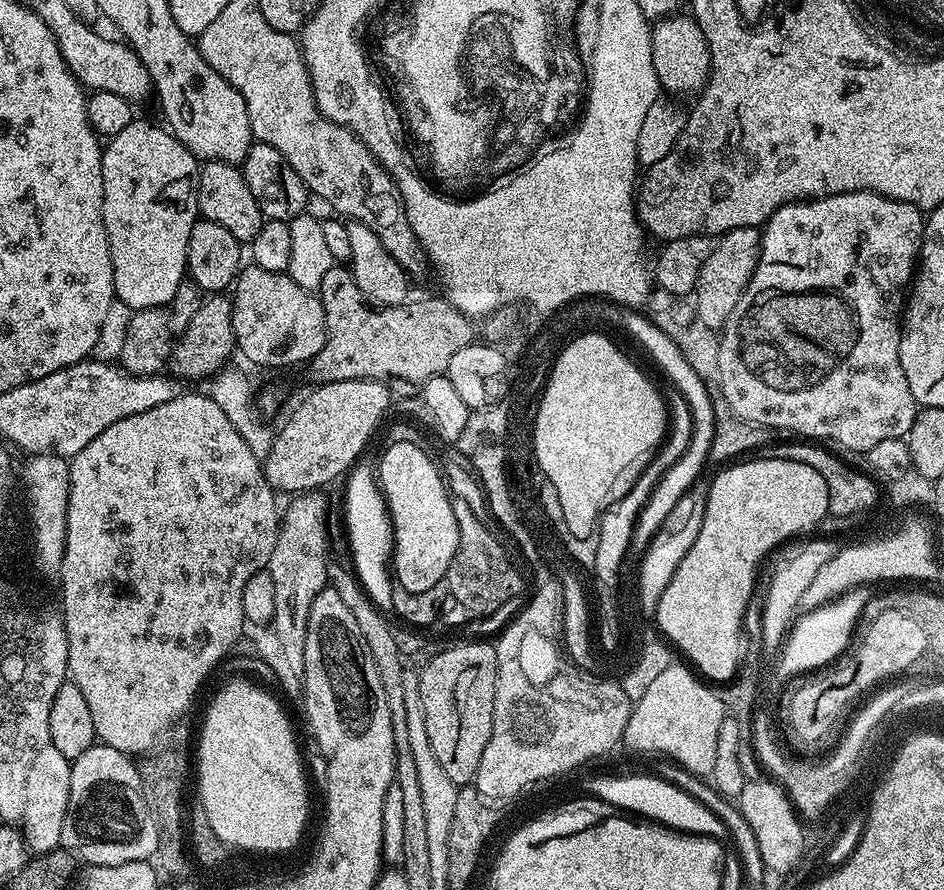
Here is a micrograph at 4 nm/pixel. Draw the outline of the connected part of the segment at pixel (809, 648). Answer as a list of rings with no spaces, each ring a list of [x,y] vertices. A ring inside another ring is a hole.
[[[864,586],[852,588],[842,593],[836,600],[831,600],[829,604],[824,604],[812,612],[805,612],[805,620],[780,652],[780,656],[784,659],[782,672],[795,673],[805,669],[810,673],[813,665],[820,665],[824,660],[832,663],[843,652],[849,651],[853,643],[852,631],[855,630],[856,623],[859,622],[860,615],[868,604],[868,592],[869,589]]]

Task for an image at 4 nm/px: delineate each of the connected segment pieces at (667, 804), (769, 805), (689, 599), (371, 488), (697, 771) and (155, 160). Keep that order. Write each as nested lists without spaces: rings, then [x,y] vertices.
[[[659,775],[652,776],[596,776],[588,784],[587,790],[598,800],[605,800],[617,810],[635,814],[640,818],[647,818],[665,828],[696,836],[710,836],[721,842],[728,840],[728,831],[706,806],[694,802],[690,794],[686,794],[678,786],[668,780],[660,779]]]
[[[772,778],[745,780],[742,794],[738,798],[738,807],[746,822],[750,822],[750,830],[754,830],[765,869],[772,874],[792,872],[806,852],[805,825],[793,808],[792,800],[783,785]]]
[[[752,458],[725,467],[725,472],[718,473],[710,480],[701,529],[694,538],[694,544],[682,558],[672,581],[661,594],[656,608],[659,631],[676,648],[680,647],[709,681],[731,681],[741,667],[740,642],[741,629],[744,627],[744,611],[756,582],[757,571],[765,559],[763,556],[771,548],[778,547],[783,540],[788,540],[799,532],[810,531],[823,516],[829,515],[826,482],[822,474],[814,470],[814,466],[802,466],[802,462],[789,460],[750,459]]]
[[[357,463],[347,473],[348,489],[344,492],[344,520],[348,523],[348,544],[352,547],[351,567],[355,571],[360,587],[372,599],[381,612],[393,611],[392,590],[394,576],[390,571],[390,557],[394,547],[392,525],[388,506],[378,483],[377,473],[368,464]]]
[[[673,662],[639,693],[622,744],[636,752],[657,752],[664,756],[660,758],[667,758],[693,776],[708,778],[714,770],[718,728],[722,726],[726,711],[719,695],[715,691],[712,693],[707,688],[709,685],[691,667],[688,668]]]
[[[133,118],[130,126],[111,137],[102,148],[104,225],[112,254],[114,296],[129,310],[163,309],[171,305],[179,284],[186,279],[190,230],[194,230],[200,207],[196,201],[198,161],[167,127]]]

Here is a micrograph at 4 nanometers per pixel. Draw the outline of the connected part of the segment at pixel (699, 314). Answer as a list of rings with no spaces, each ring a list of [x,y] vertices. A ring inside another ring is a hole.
[[[754,227],[735,228],[723,233],[715,241],[712,252],[705,255],[695,286],[694,309],[696,318],[707,329],[721,331],[737,305],[738,298],[745,292],[760,261],[761,235],[761,231]]]

